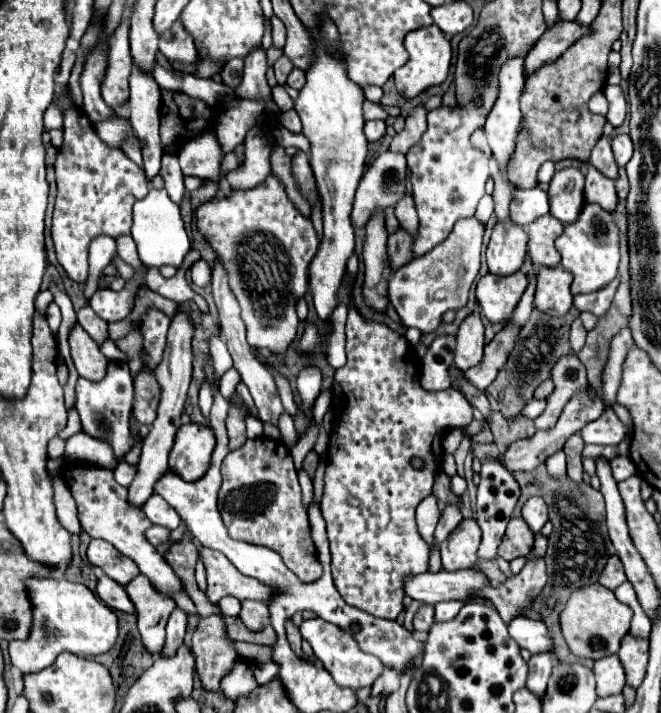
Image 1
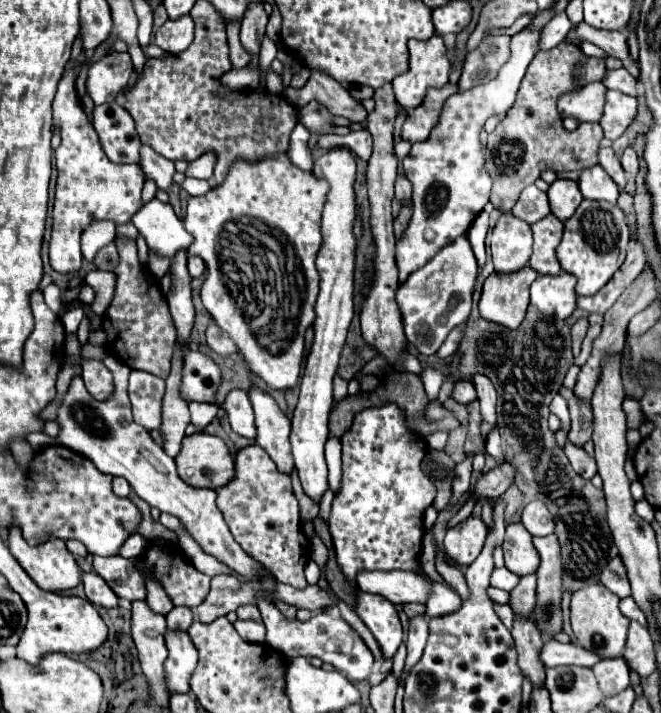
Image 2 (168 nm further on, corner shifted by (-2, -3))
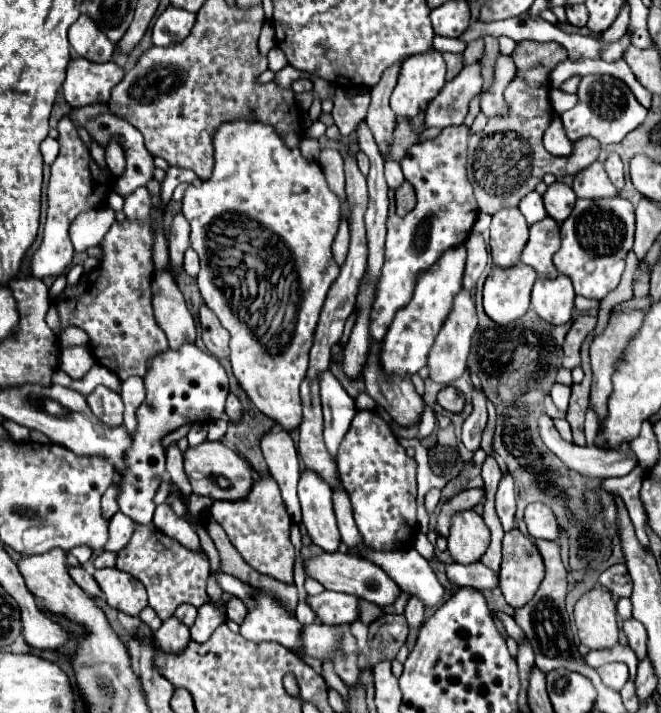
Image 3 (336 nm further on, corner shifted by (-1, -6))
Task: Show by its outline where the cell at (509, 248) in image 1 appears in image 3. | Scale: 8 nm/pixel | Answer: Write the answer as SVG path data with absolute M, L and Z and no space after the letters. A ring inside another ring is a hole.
M501 208L493 214L491 222L491 254L493 262L501 268L515 266L521 258L525 242L529 238L529 224L525 226L525 218L519 208Z

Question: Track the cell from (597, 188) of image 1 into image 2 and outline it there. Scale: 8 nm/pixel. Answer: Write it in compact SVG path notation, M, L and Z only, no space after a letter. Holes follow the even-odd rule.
M600 165L582 171L580 179L578 179L578 187L580 187L584 199L608 201L612 205L616 203L618 193L620 193L618 185L606 175L606 171Z

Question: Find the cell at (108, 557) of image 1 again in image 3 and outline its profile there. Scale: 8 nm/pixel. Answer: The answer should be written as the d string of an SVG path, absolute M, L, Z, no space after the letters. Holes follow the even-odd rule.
M109 568L109 570L95 570L93 578L101 586L105 594L105 602L129 616L139 616L139 612L147 606L147 592L141 582L137 582L133 576Z

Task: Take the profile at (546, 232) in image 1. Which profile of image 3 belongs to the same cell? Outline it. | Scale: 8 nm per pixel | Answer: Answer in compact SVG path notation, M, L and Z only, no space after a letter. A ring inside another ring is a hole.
M543 218L529 226L529 242L521 254L521 262L531 266L543 278L557 278L553 254L559 250L559 224L553 218Z

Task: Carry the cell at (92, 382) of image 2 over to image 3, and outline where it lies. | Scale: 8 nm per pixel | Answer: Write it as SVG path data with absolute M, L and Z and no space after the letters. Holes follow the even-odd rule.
M99 386L93 394L87 396L87 404L93 410L93 414L109 428L123 424L123 402L121 396L113 390Z

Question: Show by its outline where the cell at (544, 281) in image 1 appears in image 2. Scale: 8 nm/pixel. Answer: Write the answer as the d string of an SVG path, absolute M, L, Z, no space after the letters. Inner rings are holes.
M570 273L538 275L530 287L530 303L544 315L568 319L576 309L576 279Z

